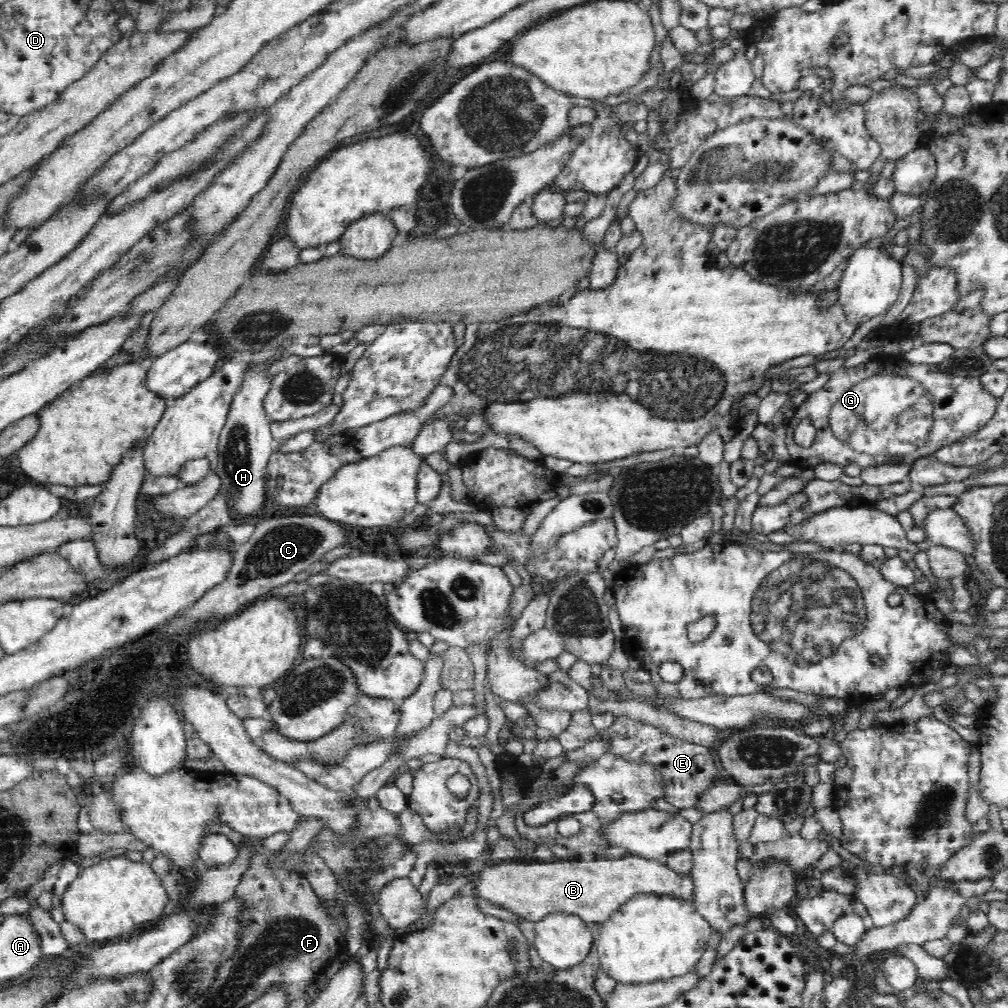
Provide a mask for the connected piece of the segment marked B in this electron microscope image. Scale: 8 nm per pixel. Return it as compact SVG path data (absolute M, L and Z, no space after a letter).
M626 855L617 859L585 859L568 858L566 860L554 860L552 862L507 862L502 860L500 864L487 865L477 874L478 895L486 898L494 904L514 912L519 917L530 921L532 924L542 920L548 914L574 914L586 923L603 923L615 910L625 905L632 897L638 894L644 895L671 895L677 899L692 901L696 885L691 873L680 874L672 870L664 861L642 858L638 855Z

